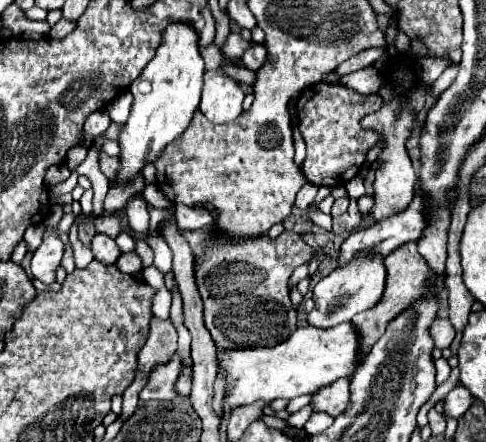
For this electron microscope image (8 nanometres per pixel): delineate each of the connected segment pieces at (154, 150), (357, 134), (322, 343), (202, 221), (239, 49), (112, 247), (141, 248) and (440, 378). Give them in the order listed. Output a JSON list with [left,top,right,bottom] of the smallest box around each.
[[116,23,204,183],[296,83,382,187],[218,323,362,409],[176,205,214,231],[222,33,250,59],[92,233,120,265],[135,240,154,267],[434,359,450,385]]

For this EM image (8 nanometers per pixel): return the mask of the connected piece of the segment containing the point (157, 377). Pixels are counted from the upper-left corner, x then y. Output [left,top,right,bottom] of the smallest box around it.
[140,351,182,401]

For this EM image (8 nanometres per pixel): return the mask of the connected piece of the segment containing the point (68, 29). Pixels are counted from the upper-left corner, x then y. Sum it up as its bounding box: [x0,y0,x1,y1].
[50,19,76,39]

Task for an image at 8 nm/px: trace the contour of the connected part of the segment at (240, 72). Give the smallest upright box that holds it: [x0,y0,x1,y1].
[220,63,256,87]

